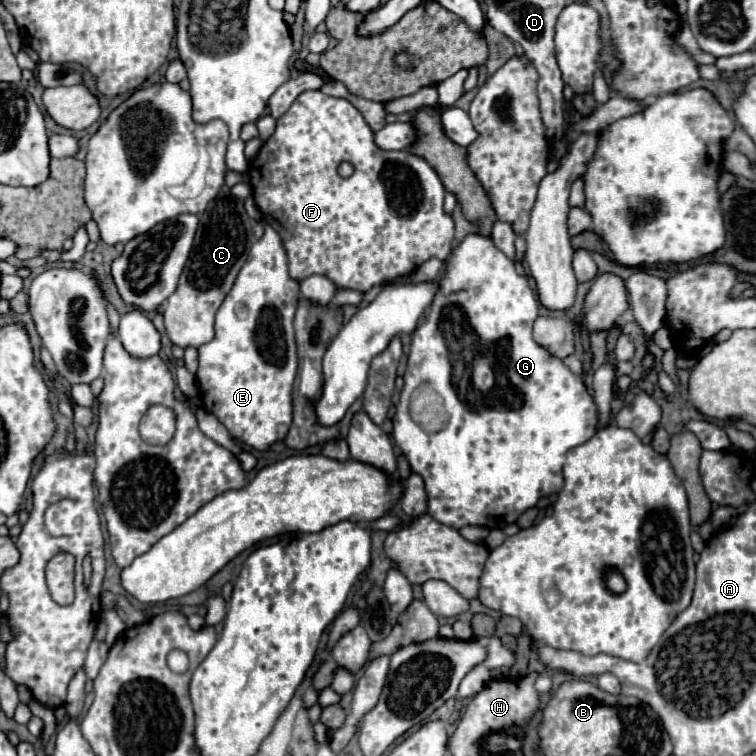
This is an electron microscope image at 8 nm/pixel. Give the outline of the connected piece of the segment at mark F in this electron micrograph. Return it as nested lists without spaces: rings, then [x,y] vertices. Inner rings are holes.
[[[311,90],[311,92],[303,92],[293,104],[291,108],[277,120],[277,128],[273,132],[273,136],[269,140],[263,142],[259,154],[251,160],[249,164],[249,184],[253,188],[253,198],[255,204],[263,216],[263,220],[281,236],[283,246],[287,250],[287,258],[289,258],[289,276],[297,282],[305,280],[311,274],[323,274],[327,276],[337,288],[343,290],[357,290],[357,292],[367,292],[373,286],[381,286],[385,282],[389,282],[391,278],[401,278],[401,276],[409,276],[413,274],[423,262],[427,262],[429,258],[439,258],[445,260],[451,252],[453,246],[453,234],[455,234],[455,224],[453,218],[445,212],[443,208],[443,196],[445,196],[445,188],[437,176],[437,172],[419,156],[405,152],[405,150],[383,150],[375,144],[375,132],[367,126],[363,114],[359,114],[359,110],[343,100],[343,98],[335,98],[335,96],[327,96],[321,90]],[[341,162],[349,162],[355,170],[349,178],[341,178],[339,176],[339,164]]]

